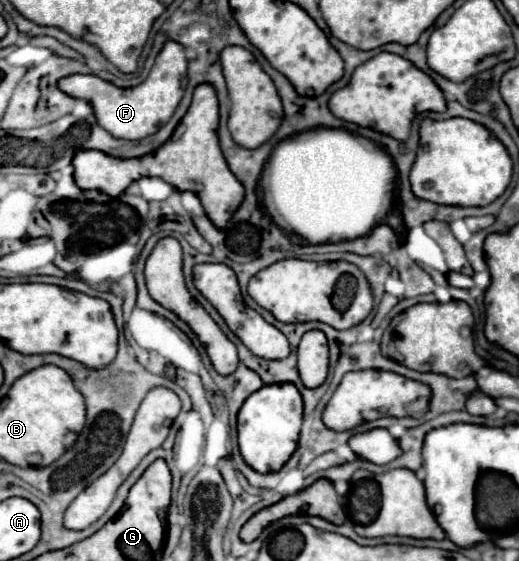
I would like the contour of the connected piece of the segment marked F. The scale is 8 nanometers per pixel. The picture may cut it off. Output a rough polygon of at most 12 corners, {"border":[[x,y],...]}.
{"border":[[166,41],[146,81],[120,89],[94,75],[58,87],[88,101],[112,137],[138,141],[184,95],[184,47]]}

